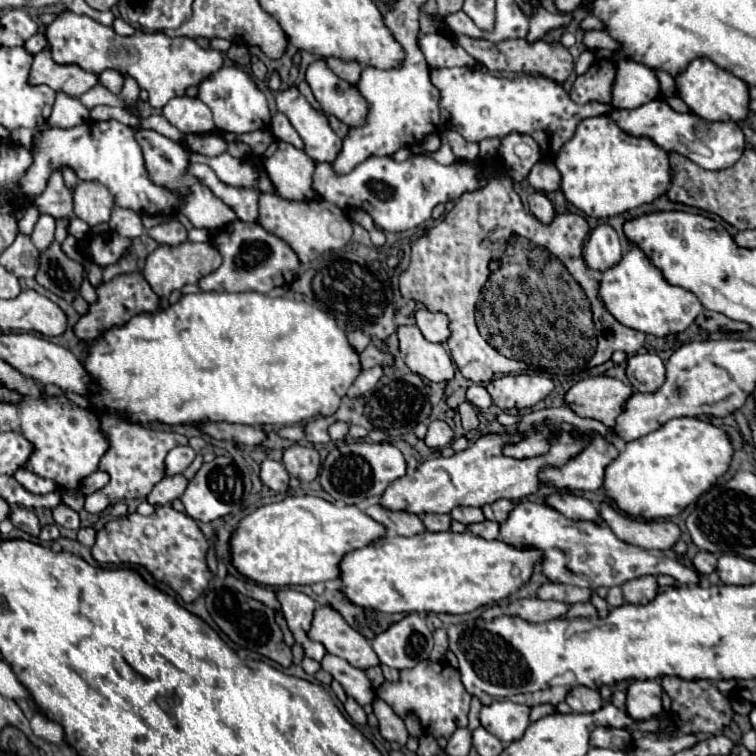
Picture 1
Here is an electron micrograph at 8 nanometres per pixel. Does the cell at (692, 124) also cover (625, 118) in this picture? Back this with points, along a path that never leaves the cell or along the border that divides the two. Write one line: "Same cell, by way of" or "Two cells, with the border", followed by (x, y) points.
Same cell, by way of (654, 130)

